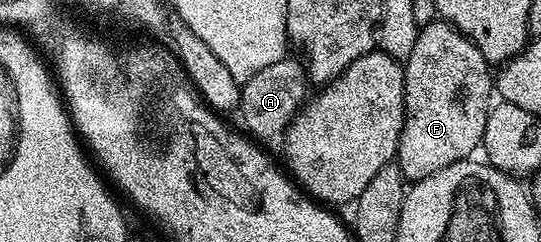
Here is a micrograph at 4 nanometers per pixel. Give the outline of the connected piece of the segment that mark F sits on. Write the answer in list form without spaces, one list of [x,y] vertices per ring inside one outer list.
[[[435,19],[428,25],[423,26],[417,35],[417,42],[414,43],[414,49],[410,52],[407,60],[403,62],[404,67],[404,126],[402,127],[402,135],[400,142],[396,148],[395,160],[398,162],[400,170],[403,171],[405,178],[409,182],[415,183],[426,179],[430,175],[434,175],[434,171],[442,171],[442,167],[450,167],[459,161],[467,161],[473,156],[472,153],[481,148],[484,132],[486,131],[486,119],[488,118],[488,110],[494,101],[494,73],[490,68],[489,61],[484,58],[482,51],[478,51],[478,47],[474,47],[474,43],[466,35],[458,32],[454,26],[448,24],[447,21]]]

